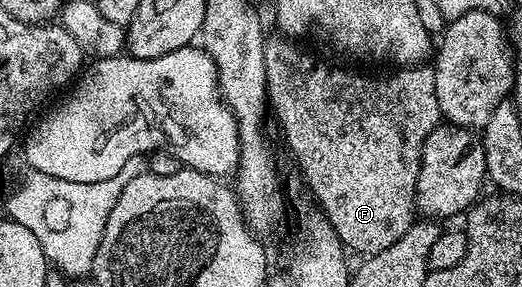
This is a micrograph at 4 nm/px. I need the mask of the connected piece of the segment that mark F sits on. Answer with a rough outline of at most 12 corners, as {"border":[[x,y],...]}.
{"border":[[280,33],[272,114],[342,244],[415,221],[443,119],[429,65],[386,79]]}

